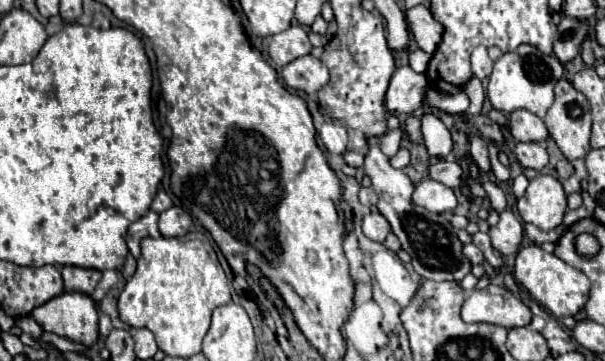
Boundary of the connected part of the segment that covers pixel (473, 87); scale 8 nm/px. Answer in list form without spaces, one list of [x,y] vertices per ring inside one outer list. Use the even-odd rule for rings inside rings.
[[[473,76],[473,78],[465,84],[463,90],[467,92],[467,96],[469,96],[469,100],[471,100],[471,104],[469,104],[469,108],[467,108],[465,114],[467,114],[467,116],[477,116],[477,114],[481,112],[486,99],[486,92],[481,80]]]

